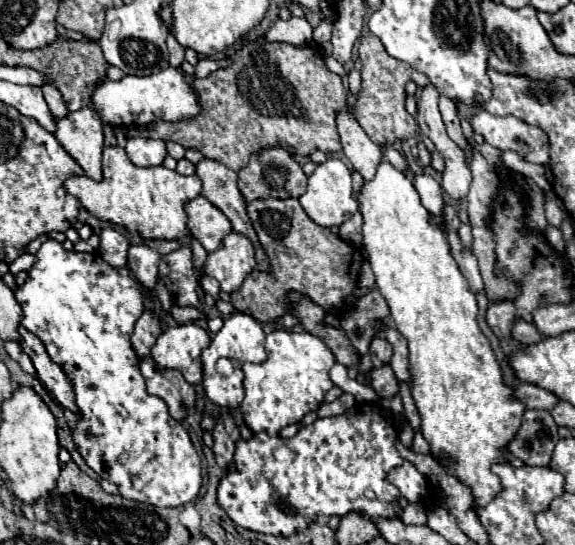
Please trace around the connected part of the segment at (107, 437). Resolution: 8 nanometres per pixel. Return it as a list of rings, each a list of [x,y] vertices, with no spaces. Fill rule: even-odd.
[[[48,239],[36,253],[38,263],[30,269],[28,281],[18,287],[16,301],[24,311],[22,325],[42,339],[48,355],[62,365],[74,383],[76,405],[82,415],[72,429],[74,443],[78,445],[86,463],[102,477],[114,483],[122,497],[132,501],[150,503],[154,507],[180,507],[194,501],[202,485],[200,457],[190,441],[188,431],[180,421],[170,417],[166,403],[160,397],[150,397],[140,373],[140,359],[130,345],[134,323],[144,311],[144,295],[138,281],[126,267],[110,267],[100,253],[66,251],[62,243]]]

